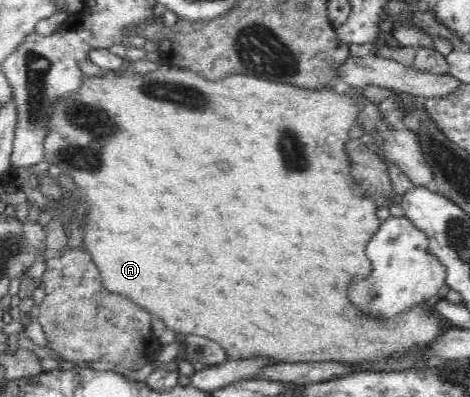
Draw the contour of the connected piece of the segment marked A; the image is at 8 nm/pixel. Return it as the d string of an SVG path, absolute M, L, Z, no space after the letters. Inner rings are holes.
M172 64L159 65L156 70L146 73L103 69L101 76L84 74L79 89L73 95L61 99L55 97L55 103L51 103L45 125L47 134L43 141L42 161L56 165L59 175L72 179L74 193L77 193L77 189L85 191L85 199L89 199L89 211L85 211L81 223L81 248L91 254L103 277L102 284L113 293L121 293L131 301L139 301L135 305L147 309L151 315L164 321L173 332L186 336L198 335L215 341L225 349L228 358L235 360L261 356L275 362L345 361L353 368L363 368L369 372L402 371L405 368L431 365L431 362L426 361L390 359L390 356L395 356L399 360L406 352L431 344L449 327L447 321L430 311L430 303L412 307L411 311L407 310L407 313L401 315L399 321L383 323L361 315L347 299L347 283L355 281L355 277L367 277L371 273L371 263L366 254L367 241L377 233L382 223L375 214L377 204L365 197L363 189L349 176L349 156L343 150L345 141L349 139L349 129L359 111L361 106L351 98L351 94L339 94L331 88L309 90L241 74L227 75L215 83L207 81L194 71ZM217 161L231 163L231 171L221 173L215 167Z

